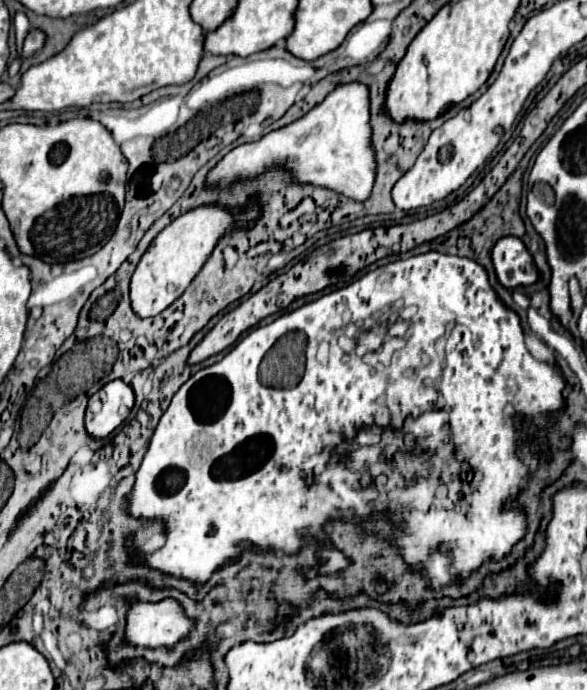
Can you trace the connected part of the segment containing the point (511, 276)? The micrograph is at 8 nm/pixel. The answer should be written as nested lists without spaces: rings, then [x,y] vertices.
[[[505,236],[499,240],[491,252],[491,258],[497,278],[505,288],[529,286],[539,278],[531,254],[517,236]]]

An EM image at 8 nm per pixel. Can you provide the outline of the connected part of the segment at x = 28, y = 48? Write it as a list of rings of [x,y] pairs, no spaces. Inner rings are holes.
[[[31,28],[31,32],[25,38],[25,44],[23,44],[23,56],[29,58],[31,54],[35,54],[41,48],[43,40],[45,40],[45,36],[37,28]]]

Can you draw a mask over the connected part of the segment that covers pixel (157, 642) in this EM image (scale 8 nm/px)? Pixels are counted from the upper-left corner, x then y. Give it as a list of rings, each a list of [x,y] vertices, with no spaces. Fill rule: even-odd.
[[[163,600],[159,604],[131,602],[127,614],[125,640],[133,646],[173,646],[177,644],[189,630],[193,622],[183,614],[183,608],[175,600]]]

